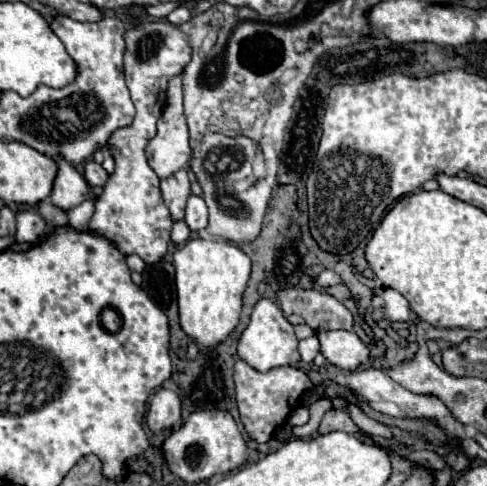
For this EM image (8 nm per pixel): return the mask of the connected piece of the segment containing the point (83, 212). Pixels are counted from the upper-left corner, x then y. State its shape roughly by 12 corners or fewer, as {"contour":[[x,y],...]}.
{"contour":[[93,200],[81,202],[69,212],[69,224],[85,230],[93,210]]}

